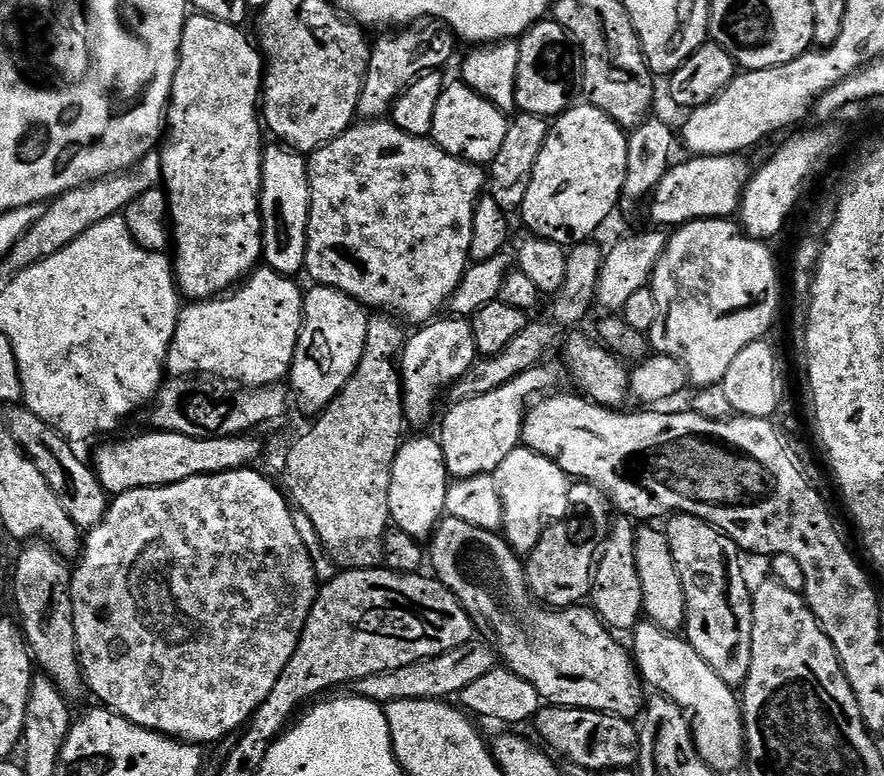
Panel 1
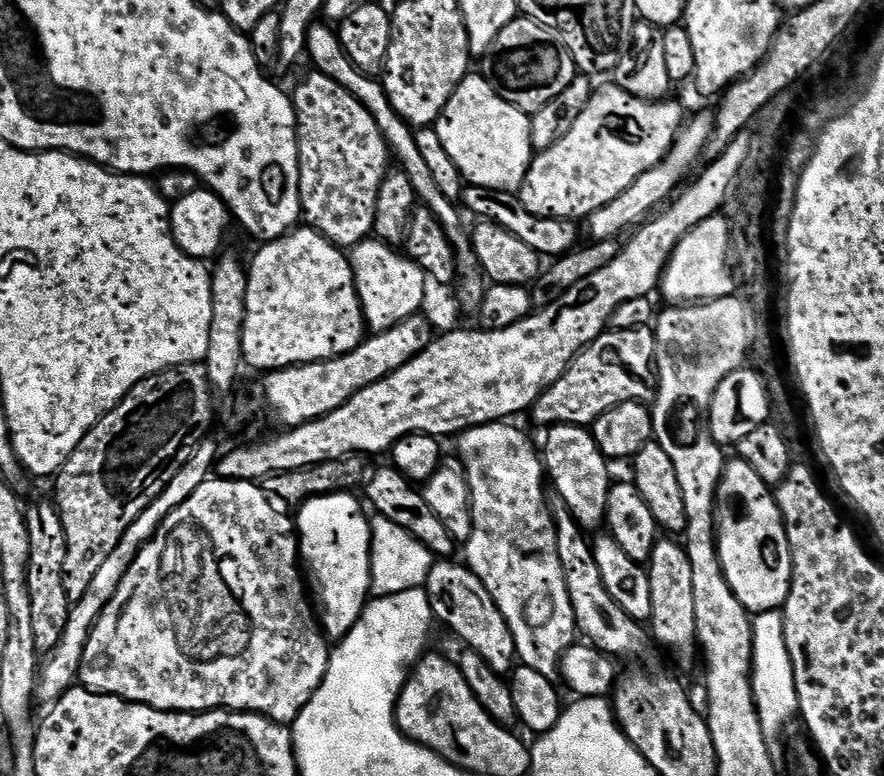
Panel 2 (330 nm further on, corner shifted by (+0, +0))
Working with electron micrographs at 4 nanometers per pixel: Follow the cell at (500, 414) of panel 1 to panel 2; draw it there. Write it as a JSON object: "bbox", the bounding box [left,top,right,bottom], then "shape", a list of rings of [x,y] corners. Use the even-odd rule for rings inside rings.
{"bbox":[530,327,656,426],"shape":[[[651,327],[635,328],[625,332],[605,331],[593,344],[589,344],[575,360],[572,366],[564,371],[562,378],[545,388],[544,393],[536,399],[530,409],[533,416],[543,426],[557,424],[578,424],[591,426],[604,412],[611,410],[616,404],[632,401],[648,402],[656,395],[656,334]]]}

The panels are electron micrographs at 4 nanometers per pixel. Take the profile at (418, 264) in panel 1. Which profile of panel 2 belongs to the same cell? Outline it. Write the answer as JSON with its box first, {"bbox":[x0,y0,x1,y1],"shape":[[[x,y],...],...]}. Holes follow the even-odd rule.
{"bbox":[291,70,390,250],"shape":[[[312,70],[309,73],[309,76],[297,86],[296,92],[291,93],[292,105],[296,107],[296,141],[300,143],[300,210],[303,219],[316,231],[321,232],[330,243],[341,250],[351,250],[355,244],[360,244],[373,235],[378,190],[382,186],[385,173],[390,170],[390,149],[384,135],[378,130],[378,122],[374,122],[374,118],[366,110],[366,106],[358,102],[358,98],[354,98],[346,89],[338,86],[338,82],[334,82],[334,78],[330,78],[325,72]]]}

